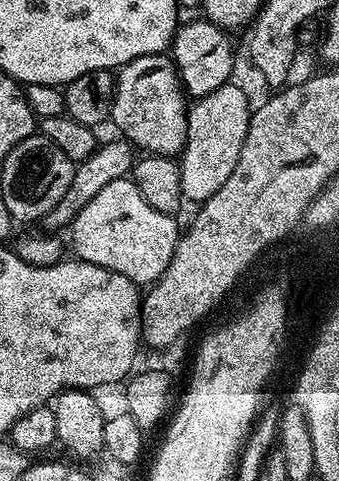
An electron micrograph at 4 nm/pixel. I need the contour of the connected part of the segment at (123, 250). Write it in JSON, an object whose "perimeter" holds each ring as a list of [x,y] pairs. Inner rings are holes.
{"perimeter":[[[122,177],[109,183],[109,187],[104,187],[91,202],[81,207],[81,211],[69,226],[69,234],[71,233],[69,245],[70,248],[71,245],[75,248],[74,256],[78,260],[88,261],[97,267],[105,267],[109,271],[117,271],[117,275],[125,275],[125,279],[129,279],[134,285],[150,287],[173,259],[173,251],[181,236],[181,225],[175,220],[172,214],[157,211],[157,207],[149,207],[149,203],[141,199],[141,191],[137,191],[135,182]]]}

